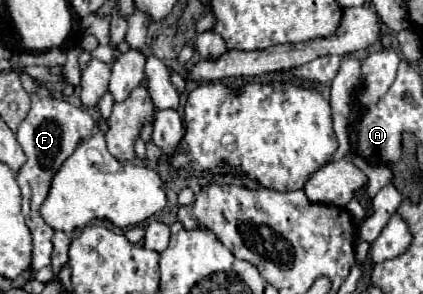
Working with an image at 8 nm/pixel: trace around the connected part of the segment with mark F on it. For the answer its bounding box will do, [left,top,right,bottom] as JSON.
[17,80,95,270]

